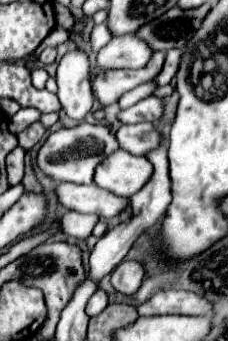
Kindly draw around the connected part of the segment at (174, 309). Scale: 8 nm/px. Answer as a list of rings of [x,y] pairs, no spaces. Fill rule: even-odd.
[[[158,291],[136,307],[140,317],[148,315],[210,315],[212,305],[190,291]]]

